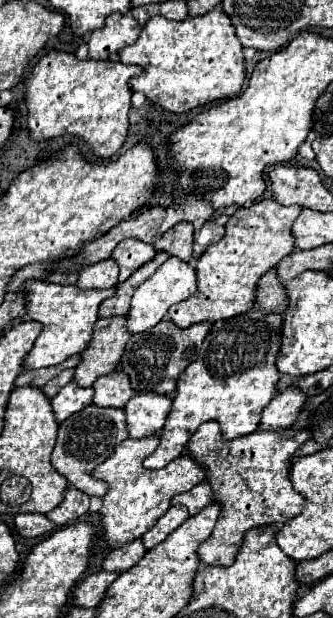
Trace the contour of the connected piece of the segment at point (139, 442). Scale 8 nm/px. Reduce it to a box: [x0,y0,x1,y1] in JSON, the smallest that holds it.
[93,433,207,547]

